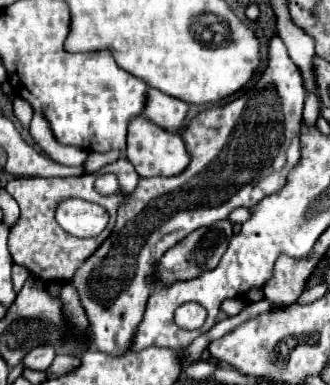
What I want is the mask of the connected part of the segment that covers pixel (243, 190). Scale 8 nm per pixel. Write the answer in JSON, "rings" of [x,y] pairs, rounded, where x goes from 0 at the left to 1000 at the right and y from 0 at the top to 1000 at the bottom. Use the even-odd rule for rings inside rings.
{"rings":[[[842,96],[818,106],[812,179],[770,221],[770,242],[776,247],[733,247],[673,278],[636,278],[594,299],[570,319],[570,330],[545,340],[582,408],[558,455],[533,455],[515,465],[424,465],[412,496],[388,506],[376,532],[364,538],[358,574],[333,621],[321,621],[321,631],[309,631],[309,642],[297,642],[297,652],[236,699],[236,714],[218,725],[218,735],[230,740],[248,797],[267,813],[279,844],[279,891],[297,912],[339,927],[364,927],[394,912],[400,881],[436,818],[442,782],[461,761],[455,719],[467,688],[503,647],[527,642],[600,590],[636,590],[655,574],[685,569],[715,538],[764,538],[794,512],[842,496],[867,475],[867,460],[855,460],[848,444],[873,423],[873,382],[909,351],[927,236],[915,226],[915,200],[903,195],[903,179],[891,174],[861,112]]]}

